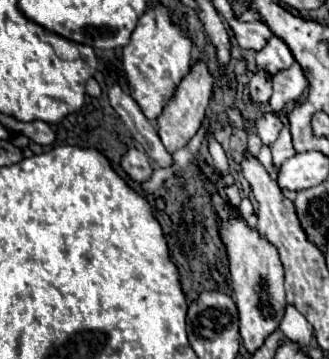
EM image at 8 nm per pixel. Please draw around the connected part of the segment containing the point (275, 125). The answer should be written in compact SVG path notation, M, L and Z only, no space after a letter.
M266 113L262 119L256 121L256 129L258 129L258 137L262 139L264 145L272 145L276 141L276 137L282 131L282 121L274 115L274 113Z

